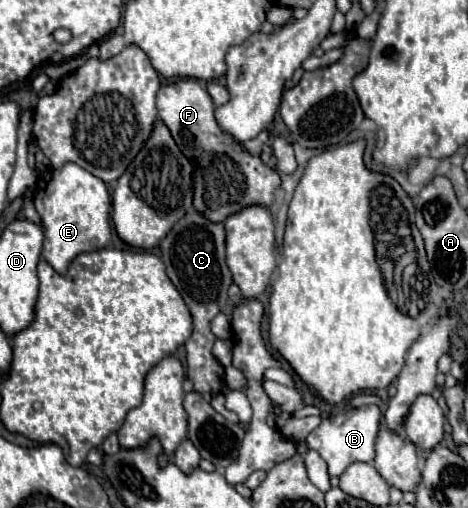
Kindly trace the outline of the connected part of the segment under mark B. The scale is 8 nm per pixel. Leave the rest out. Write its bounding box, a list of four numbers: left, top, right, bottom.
[307,404,381,476]

